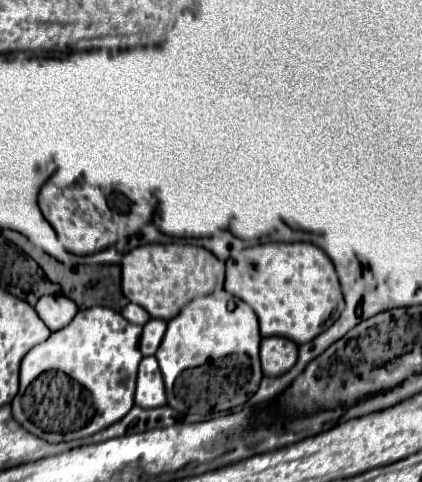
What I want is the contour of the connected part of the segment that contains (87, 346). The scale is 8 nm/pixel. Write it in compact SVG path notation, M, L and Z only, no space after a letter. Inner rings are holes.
M97 306L79 311L65 329L51 333L47 341L39 343L23 357L21 387L11 403L15 421L39 439L45 439L49 443L61 443L95 435L123 419L133 407L137 367L143 359L139 351L141 331L141 325L125 321L117 311L107 307Z

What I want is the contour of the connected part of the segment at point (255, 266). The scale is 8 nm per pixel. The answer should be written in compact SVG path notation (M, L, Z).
M263 243L255 247L247 247L237 255L227 259L227 279L225 291L245 301L259 317L261 337L287 337L297 345L313 341L319 333L329 329L337 317L341 315L345 301L339 277L331 259L313 243Z

